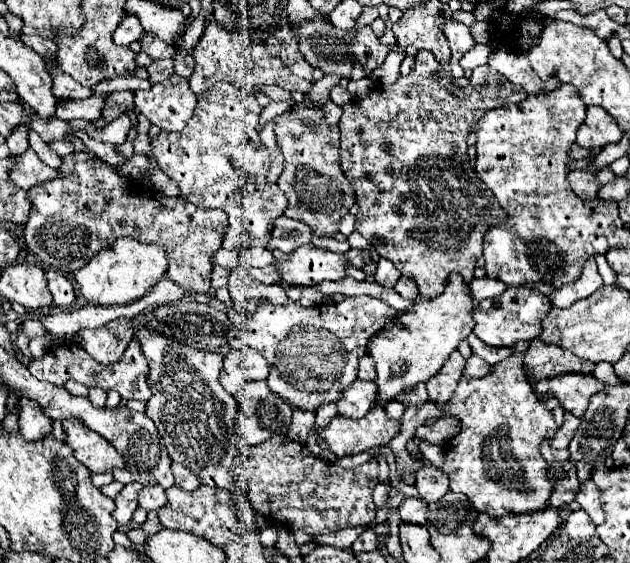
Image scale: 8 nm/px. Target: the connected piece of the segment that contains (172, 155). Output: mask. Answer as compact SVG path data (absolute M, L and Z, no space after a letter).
M233 75L236 83L231 84L221 81L219 85L213 85L207 89L207 93L197 101L193 117L187 121L187 127L179 133L167 133L161 131L161 135L153 141L153 153L159 163L159 169L167 173L171 179L177 181L181 197L191 201L199 207L211 207L211 209L223 209L227 213L227 229L223 237L223 247L235 249L239 247L239 235L247 235L253 239L265 239L269 237L273 229L273 219L283 215L287 207L287 197L279 189L277 183L267 181L267 171L273 163L269 149L261 143L257 133L257 120L255 114L251 114L241 97L254 94L262 86L269 85L269 79L253 79L253 75Z

